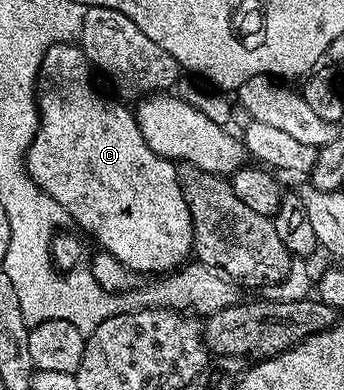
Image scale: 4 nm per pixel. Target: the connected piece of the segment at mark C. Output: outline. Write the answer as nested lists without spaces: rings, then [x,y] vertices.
[[[75,42],[59,43],[54,45],[46,53],[46,57],[40,66],[38,76],[38,114],[40,125],[36,128],[36,136],[32,138],[32,144],[28,147],[26,156],[26,170],[32,176],[33,181],[49,195],[58,205],[62,205],[65,216],[72,219],[84,231],[89,231],[94,238],[100,242],[99,246],[103,250],[110,252],[121,265],[128,268],[129,272],[136,271],[166,271],[172,273],[177,270],[193,254],[192,249],[192,218],[190,209],[186,209],[186,197],[182,197],[182,189],[178,181],[178,167],[171,159],[164,159],[142,137],[142,131],[138,129],[135,114],[128,111],[120,103],[115,103],[112,99],[107,99],[102,92],[96,88],[96,83],[92,80],[94,68],[92,62],[86,57],[86,53]]]

